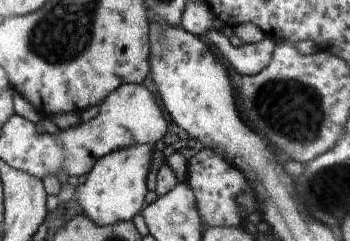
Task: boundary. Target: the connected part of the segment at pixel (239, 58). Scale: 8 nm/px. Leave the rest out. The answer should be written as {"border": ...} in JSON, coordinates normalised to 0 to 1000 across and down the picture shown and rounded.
{"border":[[[597,120],[589,149],[691,311],[746,303],[769,270],[789,187],[771,158],[757,158],[743,178],[711,178],[694,183],[689,195],[669,195],[657,162],[620,120]]]}

